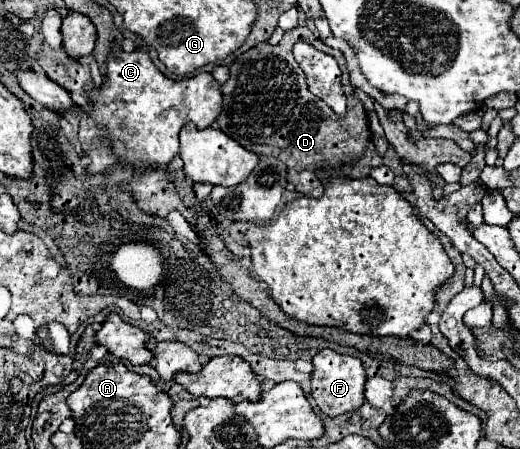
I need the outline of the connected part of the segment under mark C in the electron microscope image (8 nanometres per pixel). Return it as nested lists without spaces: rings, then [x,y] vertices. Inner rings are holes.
[[[141,48],[133,52],[111,52],[107,56],[107,74],[101,86],[87,84],[85,94],[91,100],[89,110],[81,110],[79,142],[89,156],[89,172],[101,174],[117,162],[131,164],[133,168],[153,168],[169,164],[179,152],[179,130],[187,122],[195,122],[197,128],[211,126],[221,108],[221,86],[209,72],[199,72],[193,78],[171,80],[167,78]],[[109,142],[121,142],[125,156],[111,152]]]

